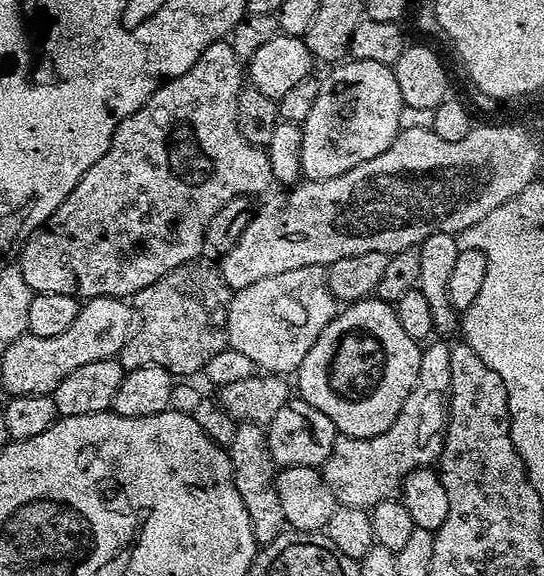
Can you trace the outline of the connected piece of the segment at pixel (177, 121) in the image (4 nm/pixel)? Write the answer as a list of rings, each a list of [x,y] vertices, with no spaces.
[[[228,40],[216,42],[201,53],[197,63],[187,72],[183,72],[183,76],[175,76],[170,82],[163,83],[138,110],[131,112],[131,116],[127,116],[127,120],[123,120],[119,124],[119,128],[115,128],[115,136],[111,136],[111,144],[107,148],[107,152],[103,152],[103,156],[99,156],[99,160],[95,160],[95,164],[91,164],[91,168],[87,168],[87,172],[81,177],[79,184],[75,184],[75,188],[69,193],[67,200],[63,200],[63,204],[59,204],[59,208],[55,208],[51,217],[35,233],[30,234],[20,247],[19,265],[23,272],[23,280],[27,280],[27,284],[34,294],[71,294],[78,300],[128,299],[130,296],[138,294],[143,288],[147,288],[147,284],[155,284],[155,280],[167,276],[167,272],[200,259],[202,257],[201,250],[206,249],[207,224],[211,224],[215,212],[219,212],[219,208],[223,208],[223,204],[231,204],[231,200],[249,198],[254,196],[253,194],[262,193],[261,195],[264,195],[274,185],[268,149],[243,140],[243,132],[239,132],[237,101],[243,89],[241,78],[243,82],[243,60],[239,56],[235,56],[235,48]]]

